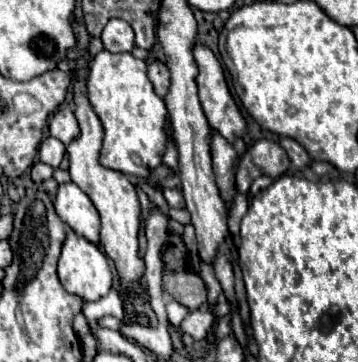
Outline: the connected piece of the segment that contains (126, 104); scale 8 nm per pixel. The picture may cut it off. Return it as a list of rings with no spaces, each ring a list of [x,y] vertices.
[[[102,50],[92,58],[88,72],[88,98],[104,126],[100,164],[136,178],[146,178],[162,164],[168,140],[164,130],[168,110],[164,100],[154,92],[146,68],[146,62],[134,58],[130,52],[112,54]]]

